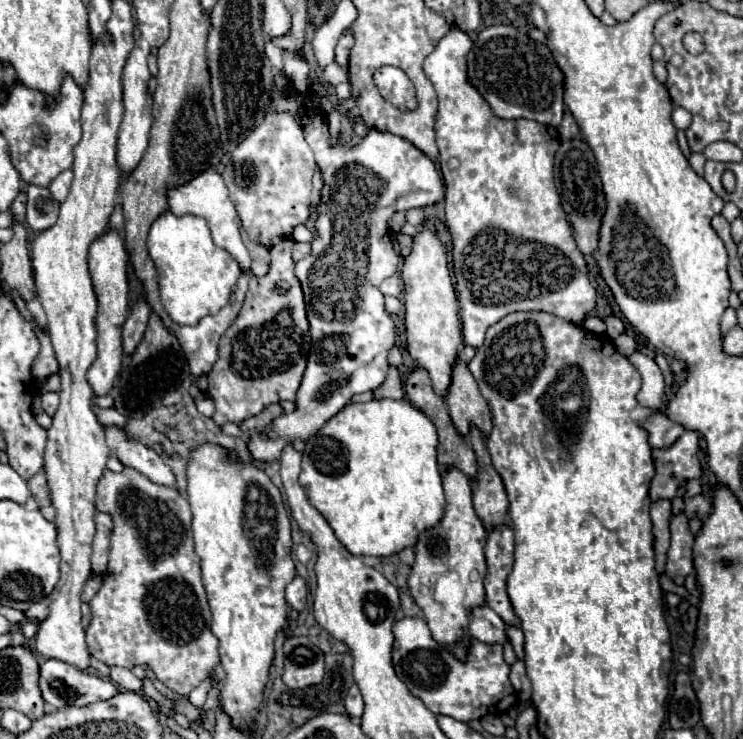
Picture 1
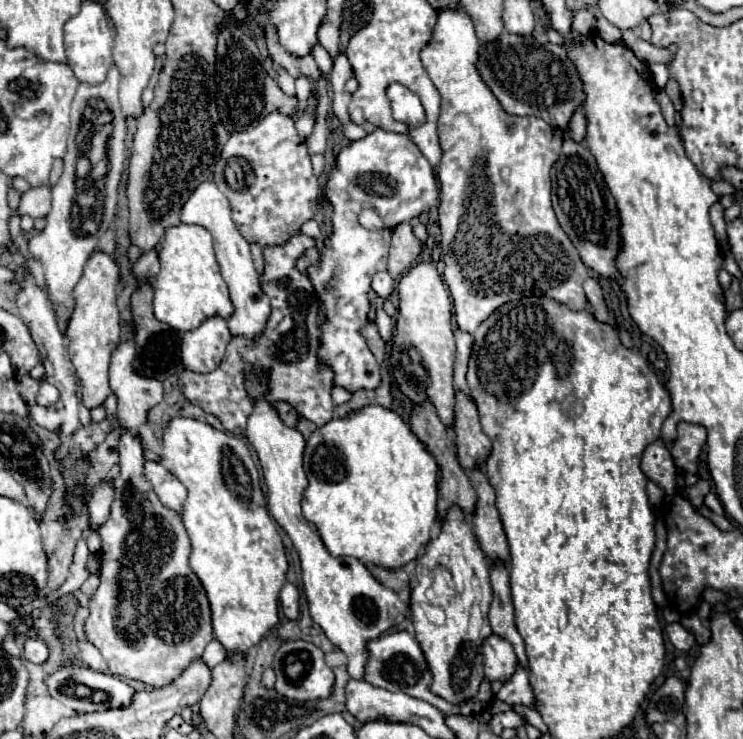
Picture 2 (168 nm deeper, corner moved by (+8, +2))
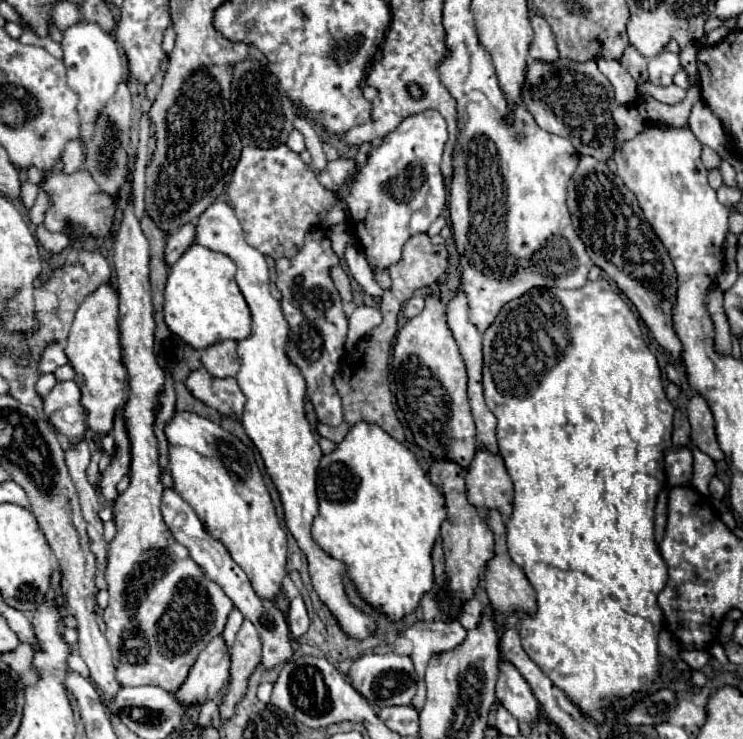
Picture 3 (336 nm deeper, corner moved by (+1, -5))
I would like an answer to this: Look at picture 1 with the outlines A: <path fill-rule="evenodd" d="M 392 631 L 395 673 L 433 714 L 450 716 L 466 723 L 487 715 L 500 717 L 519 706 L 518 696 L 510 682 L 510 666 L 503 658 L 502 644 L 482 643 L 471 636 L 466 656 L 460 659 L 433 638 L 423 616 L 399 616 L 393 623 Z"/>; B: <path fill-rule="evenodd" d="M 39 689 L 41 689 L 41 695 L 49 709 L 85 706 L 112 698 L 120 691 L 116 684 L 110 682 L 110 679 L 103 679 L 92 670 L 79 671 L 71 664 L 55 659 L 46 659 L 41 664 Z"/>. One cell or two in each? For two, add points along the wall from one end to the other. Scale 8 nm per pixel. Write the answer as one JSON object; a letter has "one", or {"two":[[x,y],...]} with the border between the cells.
{"A":"one","B":"one"}

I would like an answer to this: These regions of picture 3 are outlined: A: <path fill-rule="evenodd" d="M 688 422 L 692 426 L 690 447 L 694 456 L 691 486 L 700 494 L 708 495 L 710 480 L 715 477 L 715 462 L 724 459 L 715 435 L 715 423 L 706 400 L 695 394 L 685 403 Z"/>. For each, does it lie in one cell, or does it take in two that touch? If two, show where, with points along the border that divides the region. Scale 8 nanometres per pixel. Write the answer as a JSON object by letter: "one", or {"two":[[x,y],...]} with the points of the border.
{"A":{"two":[[690,446],[695,445],[714,462]]}}

